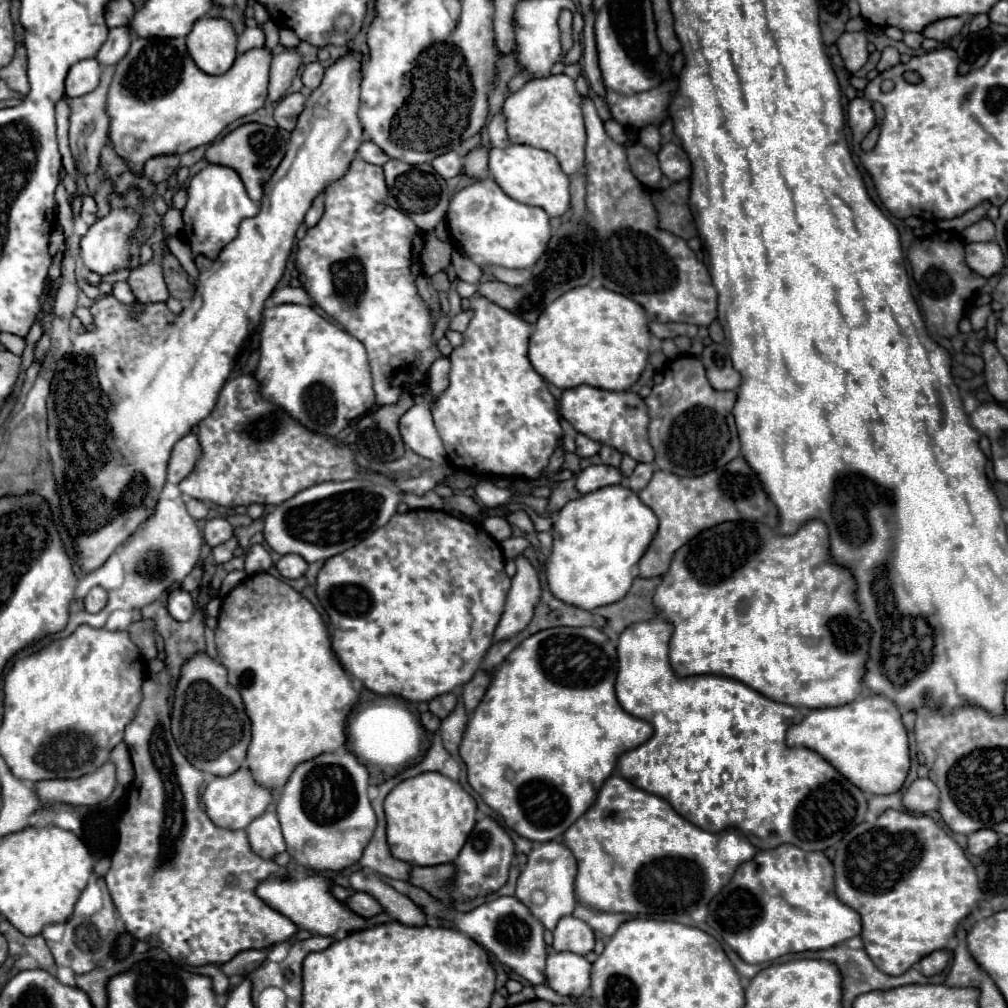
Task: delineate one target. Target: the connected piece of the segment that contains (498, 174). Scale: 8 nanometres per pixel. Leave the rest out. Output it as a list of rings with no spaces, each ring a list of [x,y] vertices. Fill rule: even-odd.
[[[531,145],[491,149],[489,173],[509,197],[527,205],[537,205],[545,209],[549,217],[561,217],[569,209],[569,177],[561,171],[559,161],[547,151],[535,149]]]

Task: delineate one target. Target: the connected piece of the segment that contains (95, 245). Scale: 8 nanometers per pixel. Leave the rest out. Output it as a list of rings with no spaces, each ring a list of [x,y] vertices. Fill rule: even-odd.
[[[129,191],[129,195],[111,197],[111,213],[103,219],[97,219],[89,227],[89,231],[81,237],[81,259],[87,269],[107,275],[121,267],[129,265],[129,237],[137,231],[139,225],[139,209],[141,209],[141,193]]]

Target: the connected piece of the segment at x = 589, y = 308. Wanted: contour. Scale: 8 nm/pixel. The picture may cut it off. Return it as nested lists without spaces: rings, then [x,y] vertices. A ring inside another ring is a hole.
[[[575,287],[555,299],[533,325],[529,361],[533,369],[559,389],[589,385],[605,391],[627,391],[649,359],[647,315],[633,299],[605,287]]]

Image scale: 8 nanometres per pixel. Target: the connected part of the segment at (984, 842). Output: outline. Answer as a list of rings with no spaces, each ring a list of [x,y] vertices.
[[[981,829],[981,831],[975,831],[967,837],[967,853],[971,855],[983,855],[987,849],[991,849],[995,843],[997,843],[999,835],[991,829]]]

